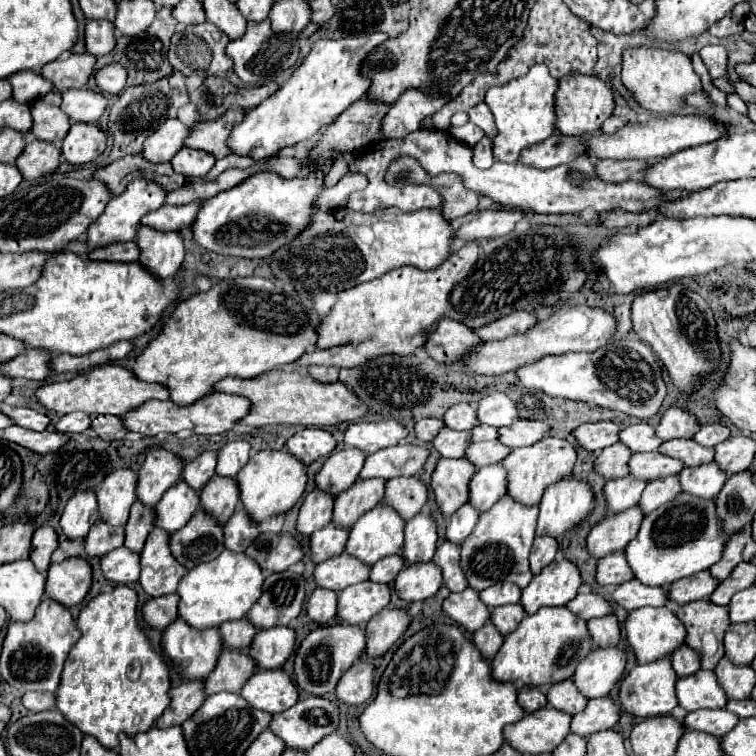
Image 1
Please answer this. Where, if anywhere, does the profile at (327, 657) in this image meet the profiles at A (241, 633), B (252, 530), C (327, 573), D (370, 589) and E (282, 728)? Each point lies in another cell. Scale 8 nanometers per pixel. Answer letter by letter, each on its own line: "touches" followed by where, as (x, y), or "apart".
A: apart
B: apart
C: apart
D: touches (350, 624)
E: touches (313, 694)

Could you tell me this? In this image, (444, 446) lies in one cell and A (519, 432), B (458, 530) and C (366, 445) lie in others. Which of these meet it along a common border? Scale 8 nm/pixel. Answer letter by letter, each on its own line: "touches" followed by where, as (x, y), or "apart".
A: apart
B: apart
C: apart

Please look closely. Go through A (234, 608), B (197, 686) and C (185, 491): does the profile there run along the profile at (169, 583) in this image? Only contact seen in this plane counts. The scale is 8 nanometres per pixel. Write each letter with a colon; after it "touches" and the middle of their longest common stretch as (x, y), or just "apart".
A: touches (180, 579)
B: apart
C: touches (163, 530)

